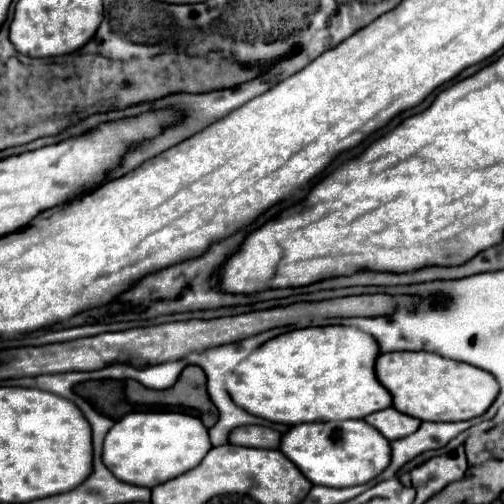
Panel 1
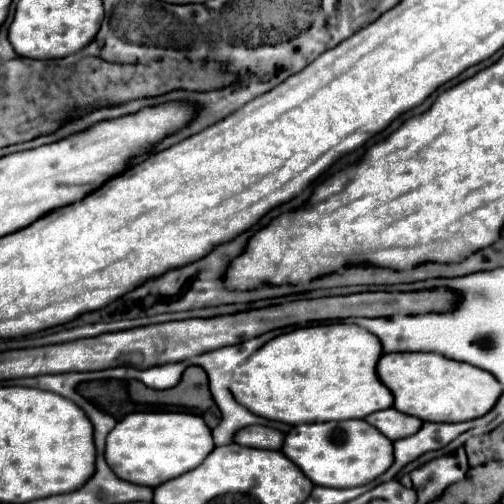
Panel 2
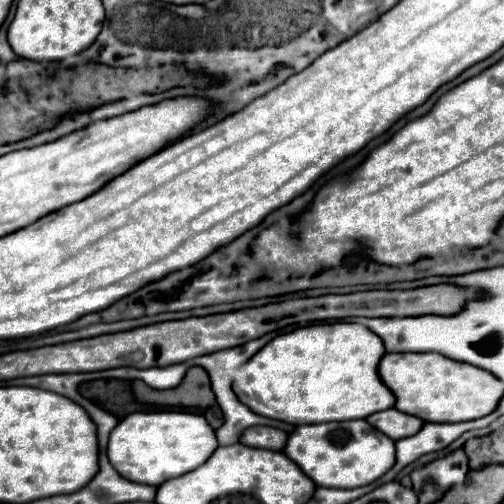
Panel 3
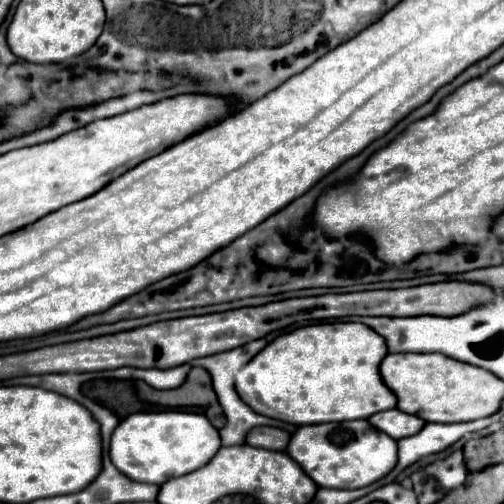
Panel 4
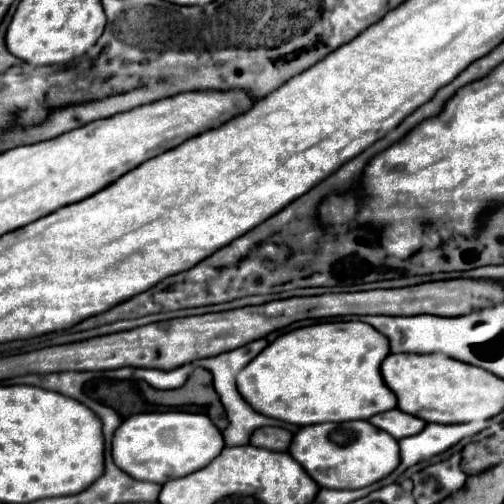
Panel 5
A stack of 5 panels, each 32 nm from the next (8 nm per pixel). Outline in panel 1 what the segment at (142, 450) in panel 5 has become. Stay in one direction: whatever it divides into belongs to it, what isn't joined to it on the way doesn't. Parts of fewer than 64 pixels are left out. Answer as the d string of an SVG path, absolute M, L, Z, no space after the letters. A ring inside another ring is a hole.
M130 412L108 430L102 446L102 462L118 480L154 488L200 464L210 446L208 430L194 416L180 412Z

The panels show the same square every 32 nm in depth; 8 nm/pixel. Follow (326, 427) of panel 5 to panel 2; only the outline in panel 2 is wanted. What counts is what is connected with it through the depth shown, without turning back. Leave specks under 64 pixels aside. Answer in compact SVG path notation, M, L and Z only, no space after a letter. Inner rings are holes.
M364 420L298 424L286 434L282 452L304 472L304 476L308 476L308 480L312 480L312 484L330 488L368 484L392 466L392 442L386 436L380 436L380 432Z

